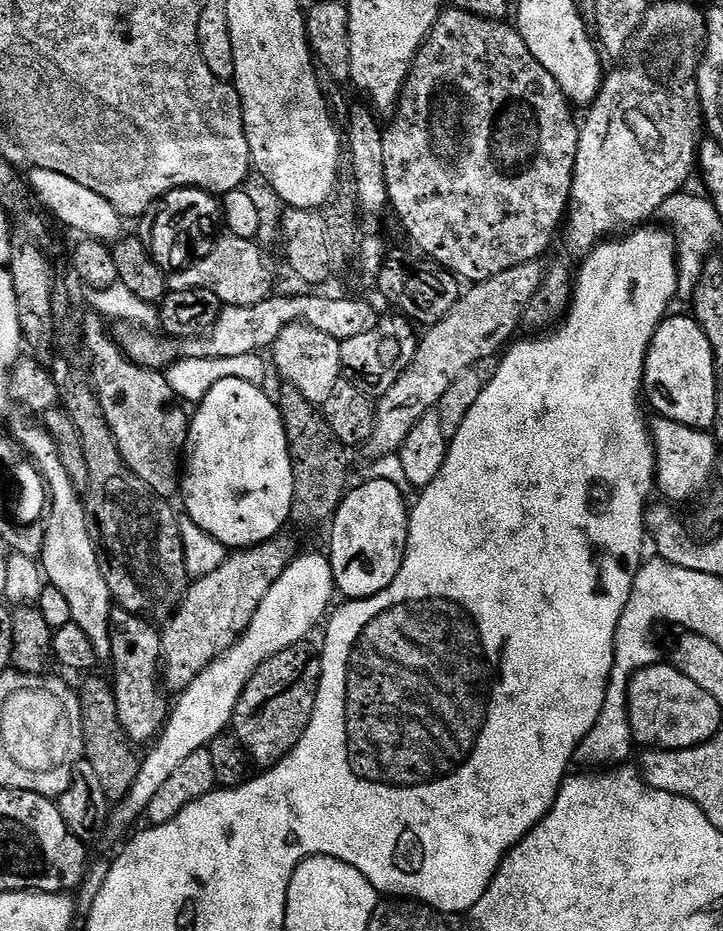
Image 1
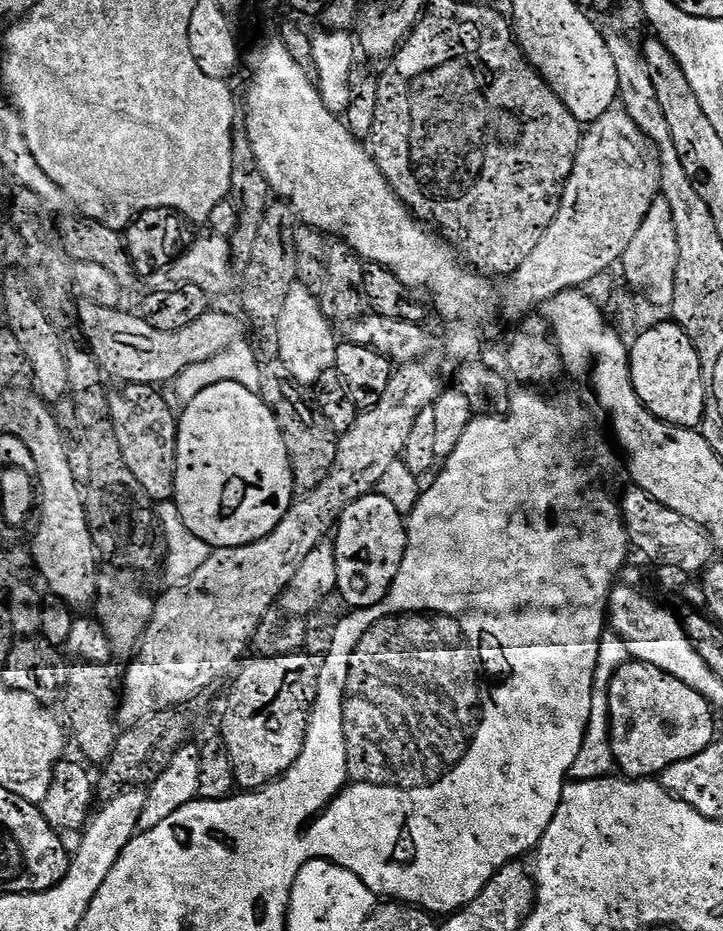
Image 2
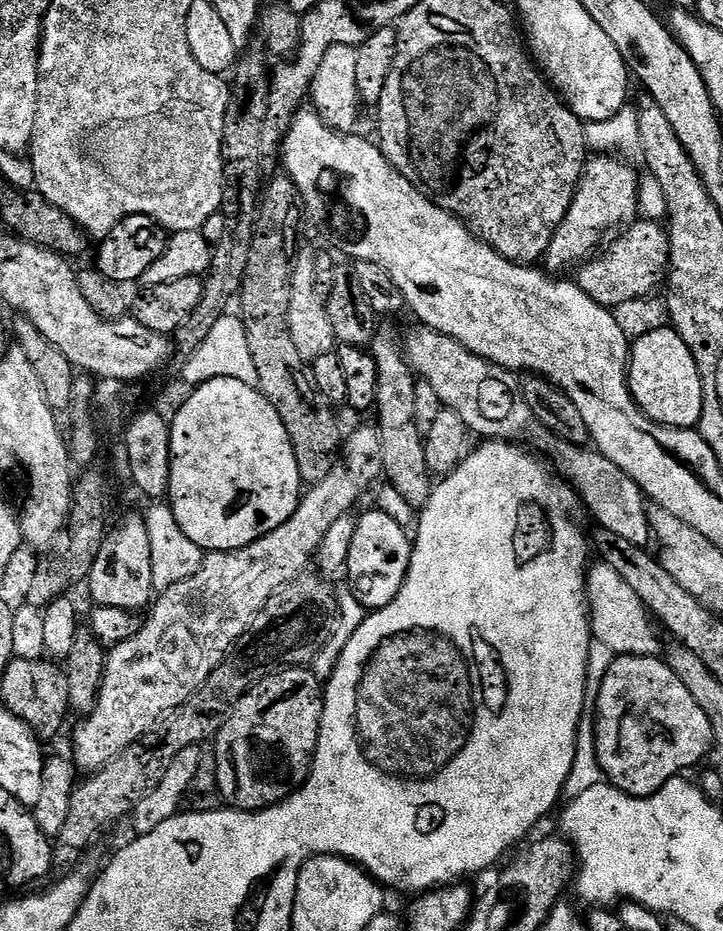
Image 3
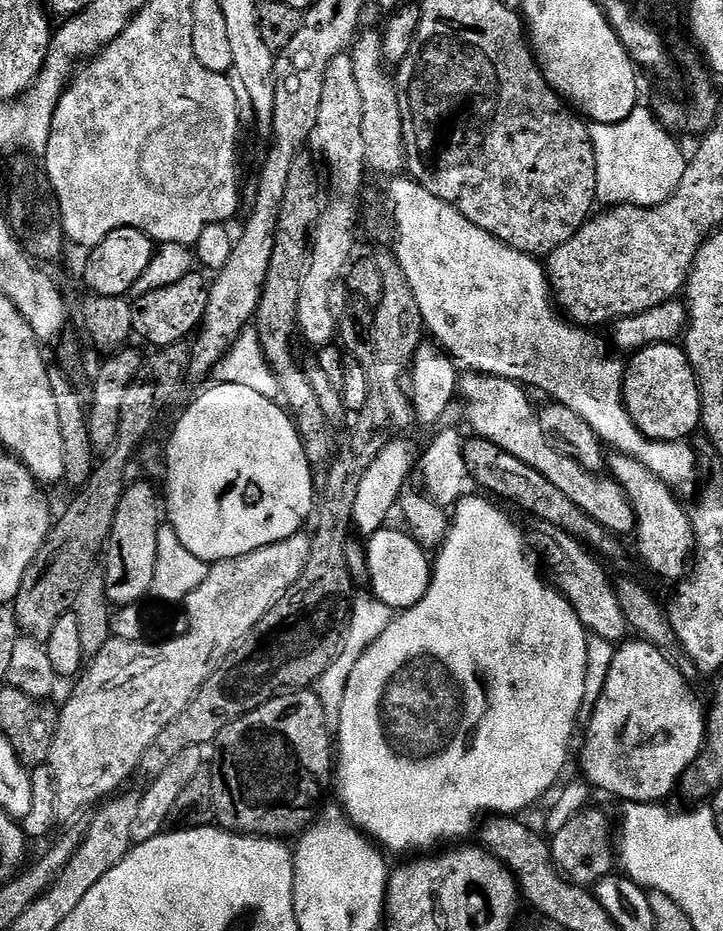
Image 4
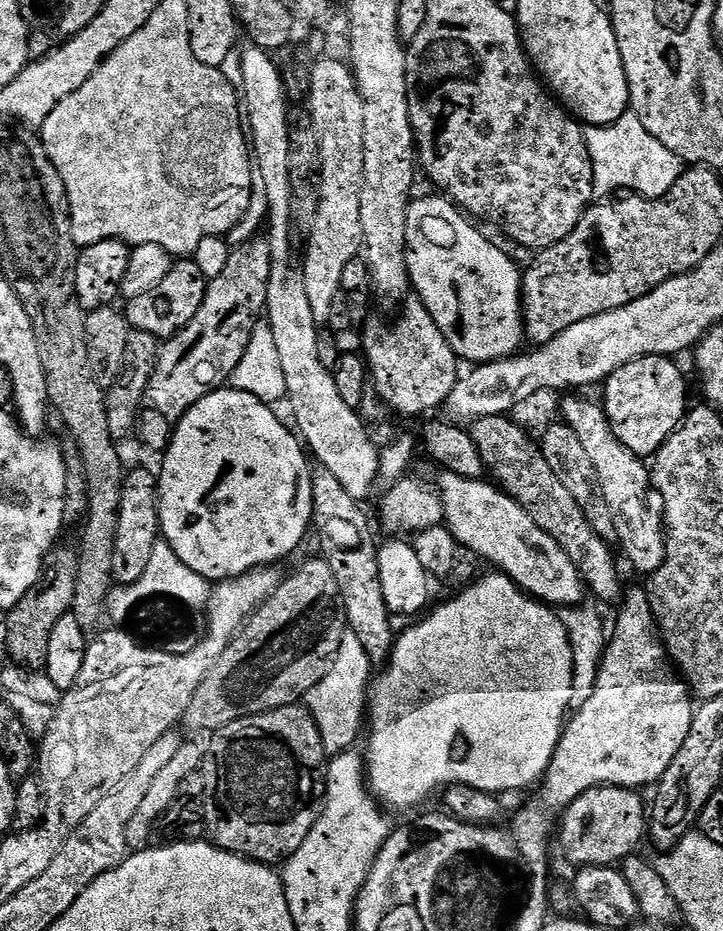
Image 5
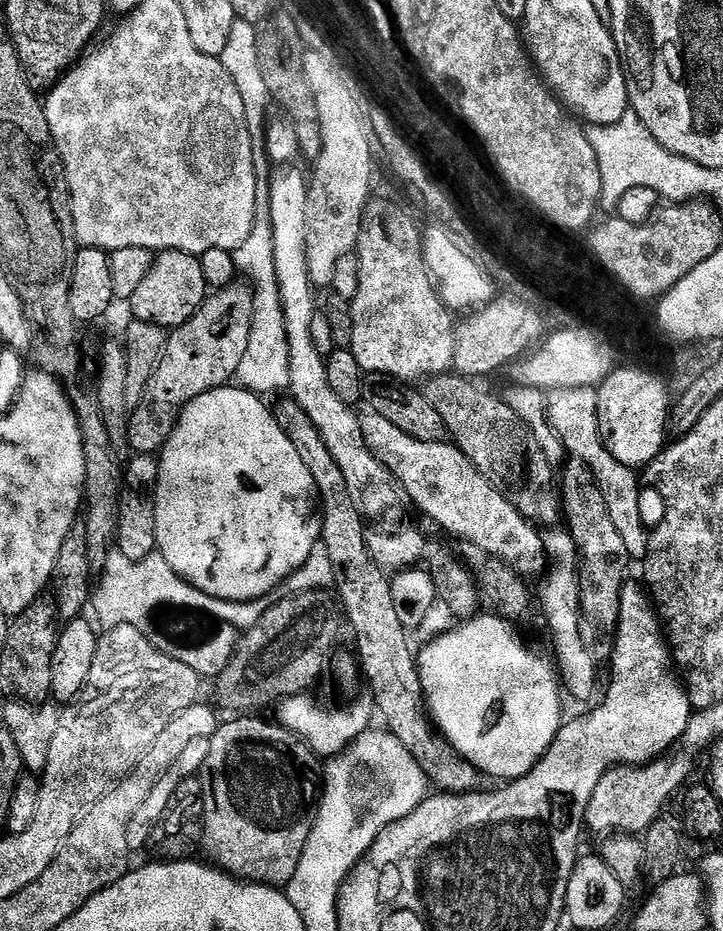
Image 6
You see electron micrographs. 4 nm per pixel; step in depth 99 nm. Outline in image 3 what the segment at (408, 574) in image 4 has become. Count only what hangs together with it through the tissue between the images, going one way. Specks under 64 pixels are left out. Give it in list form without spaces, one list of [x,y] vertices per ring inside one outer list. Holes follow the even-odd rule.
[[[377,508],[357,519],[346,572],[352,589],[366,609],[385,608],[396,600],[409,572],[412,546],[413,541],[407,529],[398,526],[395,520]]]

